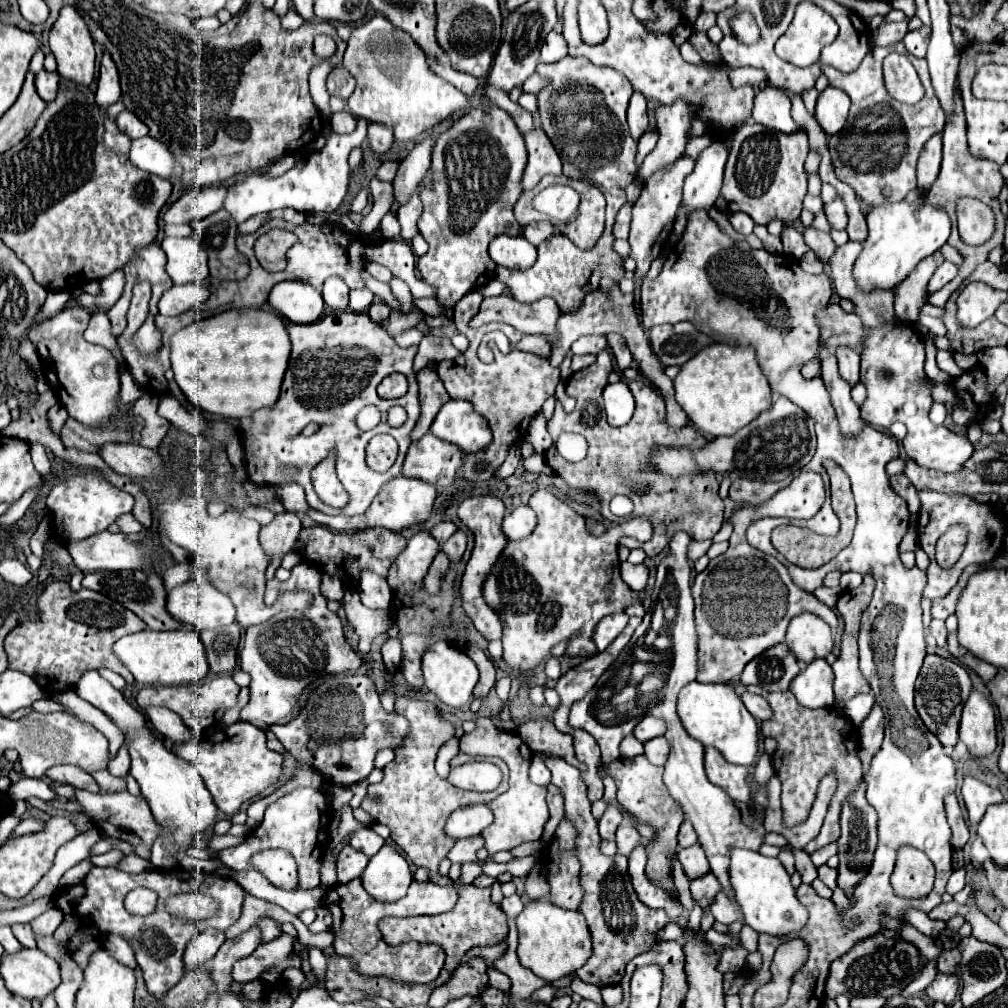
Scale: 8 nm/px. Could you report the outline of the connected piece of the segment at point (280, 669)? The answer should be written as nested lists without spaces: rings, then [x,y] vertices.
[[[298,563],[292,569],[292,577],[288,581],[268,581],[266,583],[266,597],[264,597],[266,605],[274,605],[276,597],[280,597],[286,591],[308,591],[314,597],[314,603],[304,611],[294,611],[294,613],[282,611],[282,613],[270,617],[266,623],[252,625],[246,629],[244,649],[240,653],[240,667],[242,667],[242,671],[246,671],[252,677],[252,681],[250,681],[250,703],[240,711],[240,719],[244,719],[244,721],[260,719],[268,725],[280,725],[280,723],[292,721],[294,705],[298,703],[300,693],[314,681],[314,677],[324,677],[326,673],[328,675],[348,673],[348,671],[356,671],[358,667],[362,666],[362,657],[352,651],[352,647],[348,645],[348,641],[342,635],[342,625],[340,625],[338,615],[326,607],[326,599],[320,593],[320,579],[322,579],[320,569],[316,569],[310,563]]]

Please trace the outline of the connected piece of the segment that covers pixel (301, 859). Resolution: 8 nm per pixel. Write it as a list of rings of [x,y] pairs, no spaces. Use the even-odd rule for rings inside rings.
[[[312,787],[294,789],[266,809],[262,823],[252,833],[248,833],[248,837],[242,845],[222,849],[218,853],[218,859],[234,871],[250,871],[254,867],[246,859],[250,859],[254,855],[254,851],[286,849],[298,865],[298,889],[302,889],[302,891],[314,889],[316,885],[320,885],[320,875],[318,875],[320,857],[324,855],[326,843],[328,843],[328,823],[330,823],[332,815],[334,815],[334,809],[330,807],[330,803],[322,791],[312,789]]]

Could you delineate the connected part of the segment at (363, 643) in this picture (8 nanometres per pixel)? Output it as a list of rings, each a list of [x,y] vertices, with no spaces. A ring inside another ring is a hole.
[[[348,589],[344,595],[344,609],[348,621],[354,625],[354,631],[360,635],[358,653],[362,657],[370,657],[370,641],[378,635],[390,629],[392,619],[388,617],[388,611],[374,611],[360,603],[360,597],[354,589]]]

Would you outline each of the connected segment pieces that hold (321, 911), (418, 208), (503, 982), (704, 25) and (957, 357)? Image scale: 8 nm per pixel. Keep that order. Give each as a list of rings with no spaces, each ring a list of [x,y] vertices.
[[[324,905],[316,907],[316,919],[312,925],[308,925],[308,929],[312,933],[320,933],[320,931],[328,931],[330,925],[332,925],[332,917],[330,917],[328,909],[324,909]]]
[[[430,169],[426,171],[424,179],[422,179],[420,185],[416,187],[416,191],[414,191],[412,197],[408,199],[408,203],[404,203],[404,205],[398,209],[398,221],[400,221],[400,227],[402,227],[400,237],[402,237],[404,241],[410,241],[414,235],[418,235],[418,219],[420,219],[422,209],[424,209],[422,199],[420,199],[420,193],[422,193],[422,189],[426,189],[426,187],[432,187],[432,171],[430,171]]]
[[[488,969],[488,977],[490,977],[490,985],[492,987],[496,987],[496,989],[500,989],[504,993],[510,989],[510,979],[504,973],[500,973],[496,969]]]
[[[700,13],[700,17],[694,23],[694,31],[708,31],[714,25],[716,25],[716,15],[714,13]]]
[[[954,353],[953,358],[955,363],[960,367],[965,370],[969,370],[973,368],[977,362],[977,356],[976,354],[974,355],[962,355],[961,353]]]

